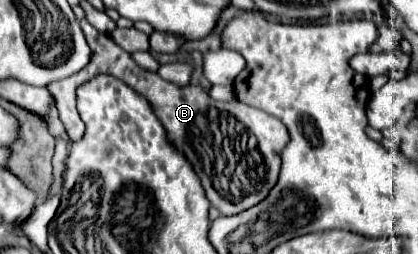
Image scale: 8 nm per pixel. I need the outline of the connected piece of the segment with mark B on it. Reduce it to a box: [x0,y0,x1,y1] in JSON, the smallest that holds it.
[47,20,289,216]

